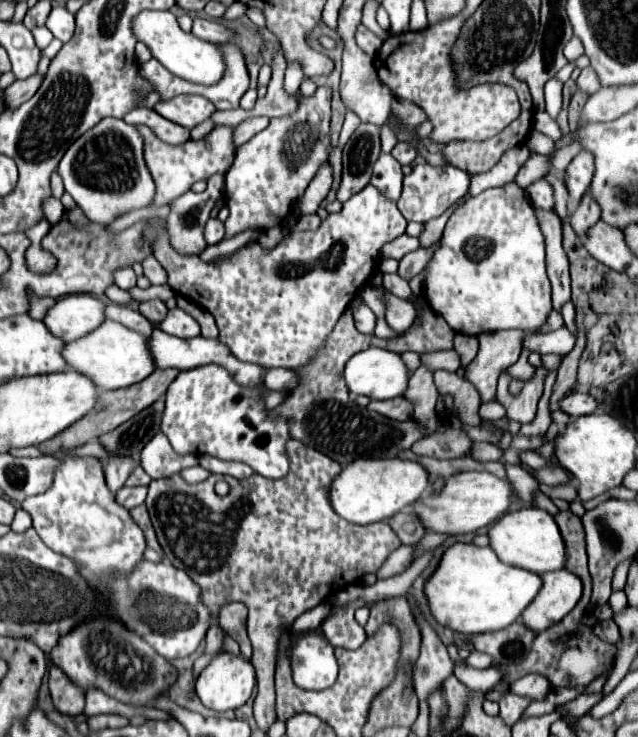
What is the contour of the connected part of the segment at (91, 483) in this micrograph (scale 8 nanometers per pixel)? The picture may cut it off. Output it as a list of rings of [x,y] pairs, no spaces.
[[[63,457],[55,469],[53,485],[21,505],[33,519],[39,537],[59,555],[81,561],[81,573],[97,587],[103,575],[127,573],[143,557],[145,537],[135,525],[129,511],[115,503],[115,495],[107,489],[103,463],[97,457]]]

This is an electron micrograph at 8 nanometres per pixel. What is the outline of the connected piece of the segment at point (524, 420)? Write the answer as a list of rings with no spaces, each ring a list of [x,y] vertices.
[[[541,371],[525,383],[523,393],[519,397],[509,397],[507,393],[507,385],[509,385],[511,377],[507,377],[507,373],[501,373],[499,377],[499,385],[497,385],[497,399],[505,405],[507,409],[507,417],[511,421],[517,421],[521,425],[533,423],[535,415],[537,415],[537,403],[543,395],[543,381],[541,381]]]

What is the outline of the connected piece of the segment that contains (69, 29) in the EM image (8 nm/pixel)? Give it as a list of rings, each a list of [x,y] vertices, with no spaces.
[[[55,5],[47,17],[47,29],[63,43],[67,43],[73,37],[75,31],[75,17],[67,11],[65,5]]]

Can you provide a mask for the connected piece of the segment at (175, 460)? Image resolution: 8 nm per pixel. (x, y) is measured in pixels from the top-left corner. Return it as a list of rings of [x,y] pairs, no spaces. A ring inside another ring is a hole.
[[[157,433],[141,451],[141,467],[151,479],[171,477],[185,467],[199,465],[197,455],[179,455],[173,451],[165,433]]]

